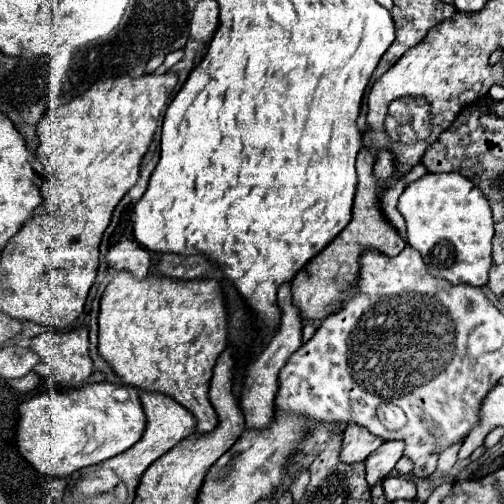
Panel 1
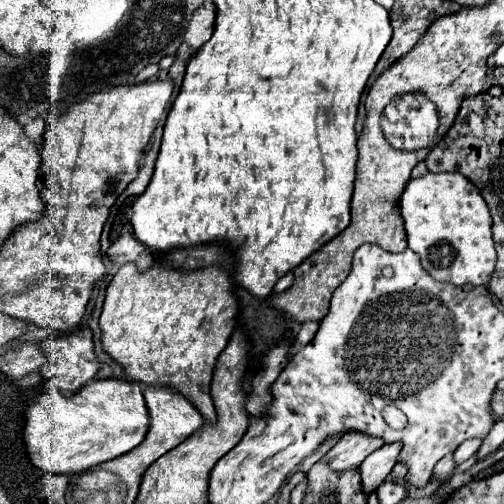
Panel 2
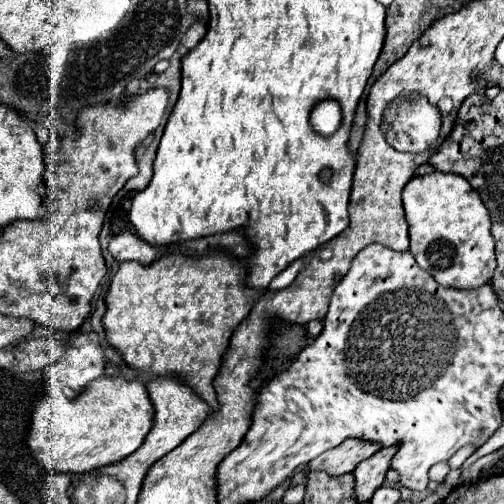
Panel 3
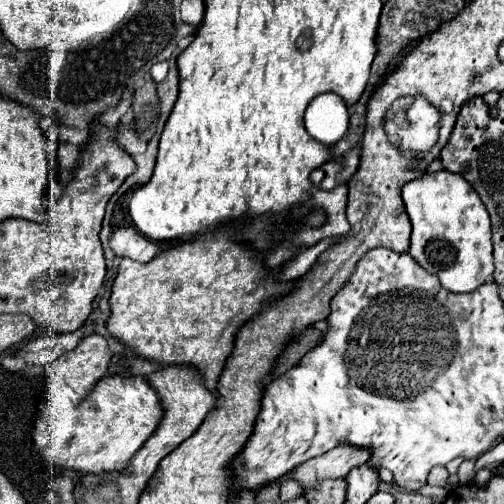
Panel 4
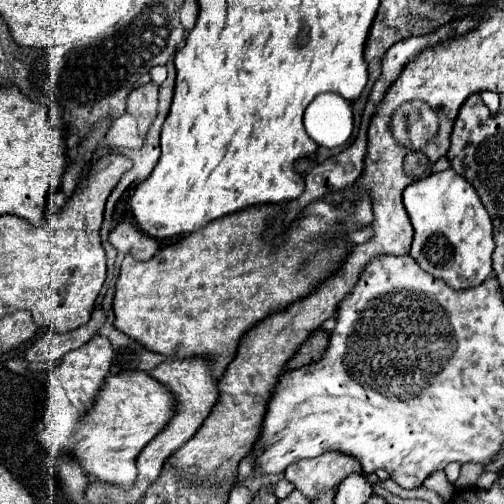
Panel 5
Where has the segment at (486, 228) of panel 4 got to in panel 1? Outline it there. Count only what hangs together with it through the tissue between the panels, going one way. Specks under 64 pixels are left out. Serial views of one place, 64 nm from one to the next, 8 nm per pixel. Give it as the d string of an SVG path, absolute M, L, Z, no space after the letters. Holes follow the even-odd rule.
M452 172L452 174L424 174L420 180L406 186L402 196L398 198L398 210L404 216L408 224L408 244L416 248L424 264L428 266L428 272L446 278L452 284L472 284L472 286L484 286L488 280L490 260L492 260L492 236L494 236L494 220L492 210L480 188L472 184L468 178Z

